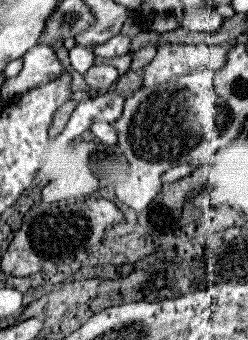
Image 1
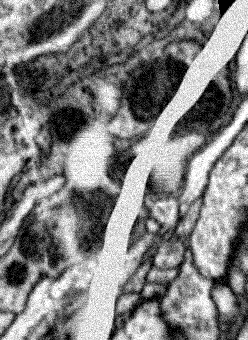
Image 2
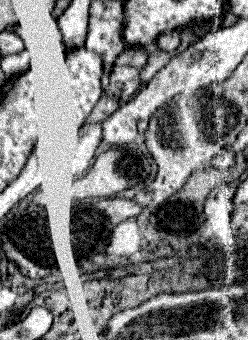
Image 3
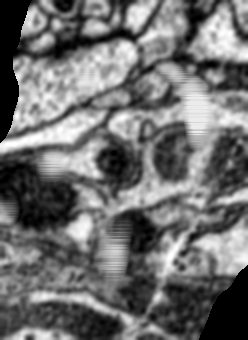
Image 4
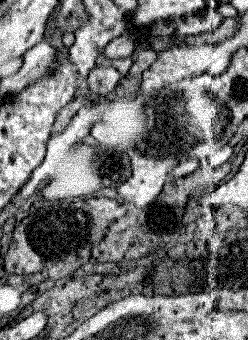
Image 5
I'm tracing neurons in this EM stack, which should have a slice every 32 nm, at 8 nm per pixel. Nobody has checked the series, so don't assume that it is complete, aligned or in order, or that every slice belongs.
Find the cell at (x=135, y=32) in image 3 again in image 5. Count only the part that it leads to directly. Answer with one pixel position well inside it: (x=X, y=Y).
(x=157, y=1)

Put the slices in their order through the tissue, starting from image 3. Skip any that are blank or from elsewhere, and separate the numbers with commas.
3, 4, 2, 5, 1

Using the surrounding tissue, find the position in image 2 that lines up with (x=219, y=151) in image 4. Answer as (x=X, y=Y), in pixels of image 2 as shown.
(x=59, y=243)

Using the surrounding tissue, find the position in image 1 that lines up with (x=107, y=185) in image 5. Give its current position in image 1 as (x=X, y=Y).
(x=107, y=186)

